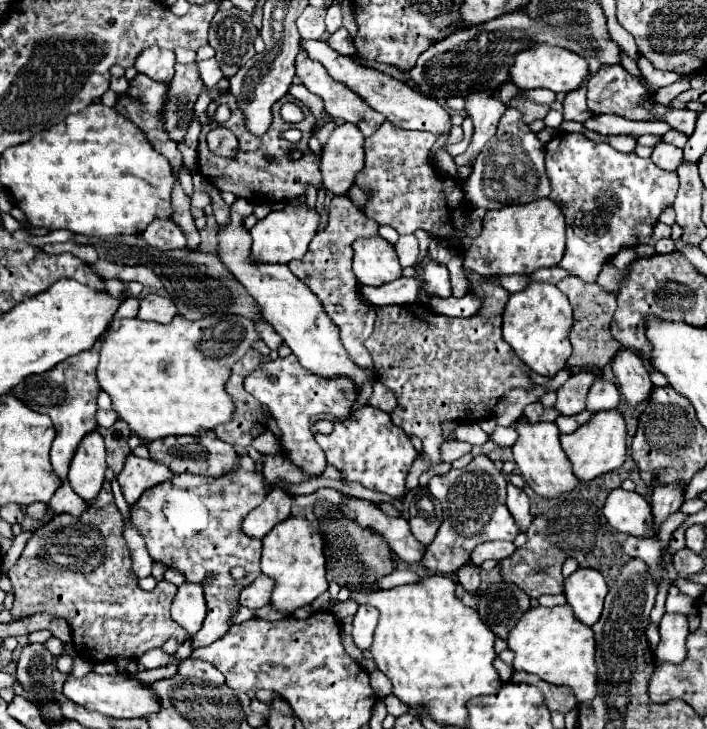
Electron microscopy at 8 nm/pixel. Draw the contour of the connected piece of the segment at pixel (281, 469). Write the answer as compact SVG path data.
M276 454L276 456L262 456L262 474L266 476L268 482L276 482L278 478L284 478L292 484L298 484L304 480L304 474L300 468L296 468L286 456Z

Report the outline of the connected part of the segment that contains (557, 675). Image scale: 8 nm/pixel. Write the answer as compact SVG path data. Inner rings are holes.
M570 604L556 608L530 608L522 614L518 624L508 634L508 646L514 652L514 670L536 674L554 686L568 686L574 690L578 702L596 696L596 662L594 662L594 634L574 618Z

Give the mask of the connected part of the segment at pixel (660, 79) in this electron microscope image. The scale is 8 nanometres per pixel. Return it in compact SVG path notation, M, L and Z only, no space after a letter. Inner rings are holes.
M640 58L640 60L638 60L638 68L640 68L642 74L648 78L648 82L652 82L652 84L656 84L656 86L670 86L670 84L680 82L680 80L690 80L690 76L682 76L682 74L676 74L676 72L656 70L646 58Z

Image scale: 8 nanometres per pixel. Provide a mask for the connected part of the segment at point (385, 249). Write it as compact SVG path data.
M360 238L354 242L354 264L352 270L360 284L382 286L402 276L396 250L384 238Z

